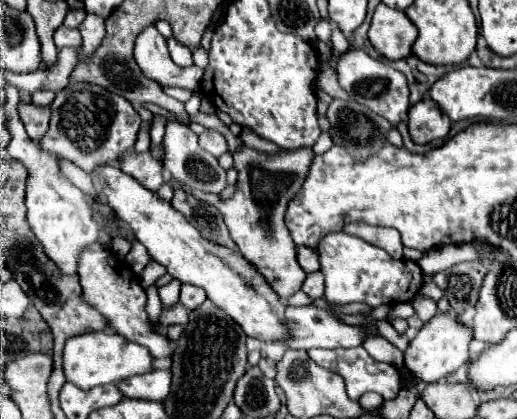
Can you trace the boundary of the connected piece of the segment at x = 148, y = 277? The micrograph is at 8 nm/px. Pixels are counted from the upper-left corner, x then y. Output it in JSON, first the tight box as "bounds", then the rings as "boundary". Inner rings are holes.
{"bounds":[140,262,166,288],"boundary":[[[150,262],[144,270],[142,270],[142,274],[140,274],[140,284],[144,286],[144,288],[148,288],[148,286],[152,286],[162,274],[166,274],[166,268],[162,266],[162,264],[158,264],[158,262]]]}

